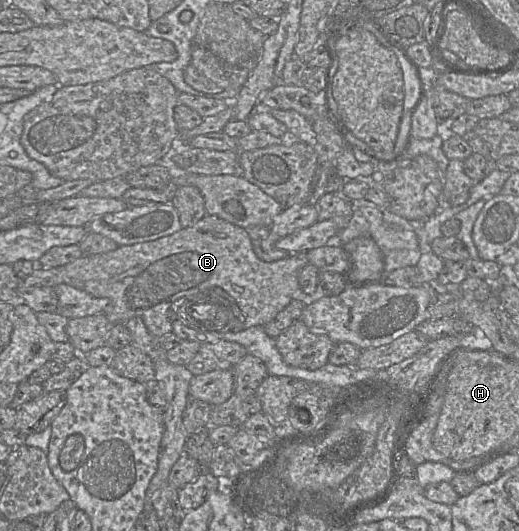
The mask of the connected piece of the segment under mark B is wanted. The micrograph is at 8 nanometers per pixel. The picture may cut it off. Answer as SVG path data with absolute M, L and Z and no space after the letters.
M205 215L201 220L199 220L194 225L189 227L182 227L179 231L175 232L174 234L159 238L157 240L133 245L119 246L117 249L113 251L102 254L83 256L75 260L74 262L68 263L63 266L57 266L52 268L36 267L34 271L26 279L23 280L23 284L26 286L53 288L60 284L67 284L77 289L83 290L97 298L107 298L108 305L105 308L104 314L112 325L125 324L132 317L140 317L143 320L146 328L155 337L160 337L166 333L173 332L173 326L170 321L170 315L177 315L177 320L183 322L185 325L193 325L193 312L198 314L200 317L210 318L211 320L213 320L213 323L211 324L218 324L217 322L221 323L222 313L219 313L219 311L214 311L212 309L209 310L210 306L213 307L213 289L219 288L224 290L230 296L232 296L236 300L236 303L239 307L234 312L234 329L228 331L234 333L245 330L252 326L265 326L273 318L275 318L275 316L280 311L282 311L294 298L296 298L296 293L298 293L298 291L301 289L299 285L299 273L306 264L308 264L308 260L305 252L292 253L290 254L290 256L274 262L262 261L255 254L252 241L245 228L232 224L214 215Z

